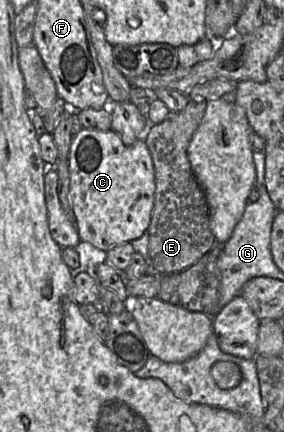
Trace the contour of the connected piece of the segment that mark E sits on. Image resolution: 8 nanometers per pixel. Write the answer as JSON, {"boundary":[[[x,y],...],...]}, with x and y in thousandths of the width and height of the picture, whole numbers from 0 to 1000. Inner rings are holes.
{"boundary":[[[669,229],[644,255],[630,259],[599,257],[567,285],[525,287],[514,336],[539,370],[549,440],[532,514],[521,528],[525,567],[514,597],[514,637],[637,630],[694,609],[761,563],[739,530],[736,479],[725,454],[680,403],[658,356],[669,326],[708,285],[725,248],[729,231],[687,234]]]}

